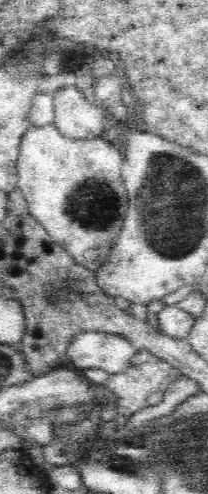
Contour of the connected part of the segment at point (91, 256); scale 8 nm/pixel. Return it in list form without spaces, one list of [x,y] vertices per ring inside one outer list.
[[[55,125],[31,127],[21,141],[17,161],[17,189],[29,205],[29,213],[41,223],[69,257],[99,271],[111,253],[127,213],[127,187],[121,173],[123,155],[105,139],[67,139]]]

